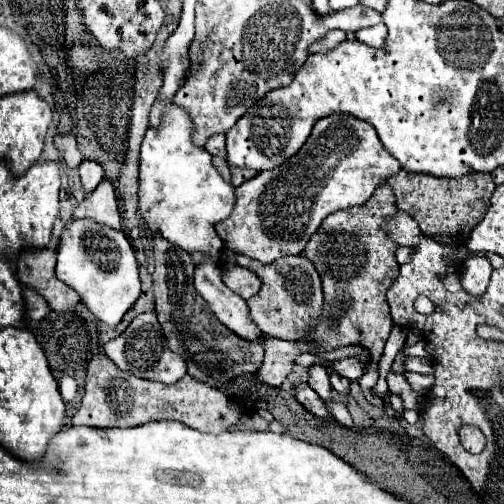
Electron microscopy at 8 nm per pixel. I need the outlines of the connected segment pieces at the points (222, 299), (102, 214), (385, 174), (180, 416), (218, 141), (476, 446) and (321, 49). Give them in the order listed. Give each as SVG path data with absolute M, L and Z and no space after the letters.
M203 257L201 263L195 265L195 289L225 327L229 327L243 339L257 341L261 331L249 319L247 303L233 291L229 291L229 287L221 281L221 273L223 269L219 263Z
M101 181L95 191L87 193L81 205L75 209L73 219L95 219L95 223L103 223L111 229L121 229L115 189L111 181Z
M347 113L321 117L297 155L235 189L237 203L215 231L227 249L261 263L299 255L327 215L363 205L399 169L399 161L385 151L373 125Z
M105 355L95 357L89 363L85 395L83 395L79 411L71 419L73 425L107 429L107 427L135 427L135 425L161 421L161 419L181 421L203 433L221 433L237 425L241 419L241 413L237 409L231 409L229 399L221 391L207 387L205 383L199 383L191 375L185 375L175 385L163 385L163 383L139 379L131 373L123 373Z
M223 133L211 135L211 139L207 139L207 143L205 143L205 149L207 149L211 155L225 157L225 135L223 135Z
M465 425L465 427L459 431L459 437L461 437L463 447L467 447L469 453L481 453L481 449L485 447L485 437L483 437L483 433L481 433L477 427Z
M333 29L329 31L323 39L315 41L315 45L311 45L311 53L325 53L325 51L331 51L335 49L337 43L343 43L347 39L347 33L341 31L341 29Z

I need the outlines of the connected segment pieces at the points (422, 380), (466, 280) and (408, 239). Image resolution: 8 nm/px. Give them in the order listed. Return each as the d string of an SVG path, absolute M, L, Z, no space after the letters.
M405 373L405 379L409 381L409 385L417 391L417 393L421 393L421 395L425 395L431 387L433 387L433 375L419 375L419 373Z
M475 255L475 257L467 259L463 267L465 267L465 271L463 271L463 287L465 287L465 291L475 293L475 295L485 293L489 277L491 277L493 271L489 259L483 257L483 255Z
M397 211L393 217L385 219L385 231L391 241L395 241L397 245L405 245L405 247L411 247L413 243L417 243L419 233L421 233L417 227L417 221L411 219L403 211Z

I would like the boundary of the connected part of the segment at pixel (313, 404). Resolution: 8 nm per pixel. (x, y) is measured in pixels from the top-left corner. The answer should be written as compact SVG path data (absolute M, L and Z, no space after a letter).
M297 383L293 389L295 389L297 401L301 405L305 405L307 411L311 411L313 415L317 415L321 419L333 419L333 417L329 417L329 411L327 411L325 403L319 399L319 395L307 383Z

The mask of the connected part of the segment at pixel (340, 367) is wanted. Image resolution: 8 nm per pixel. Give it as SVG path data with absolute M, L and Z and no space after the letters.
M347 357L347 359L339 359L333 363L333 371L339 373L341 377L347 377L347 379L359 379L365 371L365 363L357 357Z

